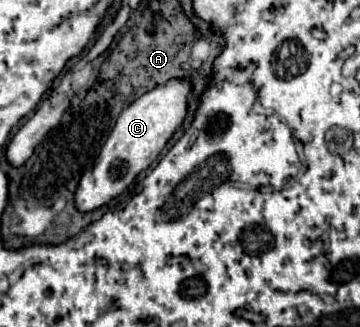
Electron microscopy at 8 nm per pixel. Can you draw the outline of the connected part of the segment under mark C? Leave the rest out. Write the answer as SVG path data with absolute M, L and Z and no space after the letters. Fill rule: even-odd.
M173 79L135 99L127 109L123 109L105 145L101 147L93 169L87 171L75 187L75 209L79 213L89 213L107 205L111 199L121 195L143 169L147 169L157 159L169 137L175 133L175 129L183 123L187 115L189 93L189 81Z

